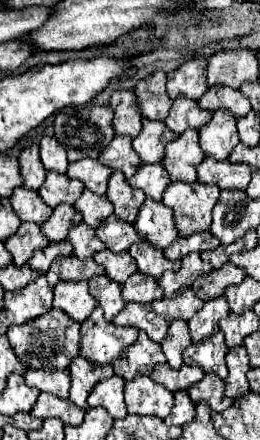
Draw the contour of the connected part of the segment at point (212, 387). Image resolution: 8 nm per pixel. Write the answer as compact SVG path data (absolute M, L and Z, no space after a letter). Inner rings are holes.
M207 373L199 383L193 385L189 389L189 395L195 403L199 403L199 401L209 403L211 409L218 413L225 411L233 403L233 399L225 397L225 393L223 393L223 381L211 373Z

